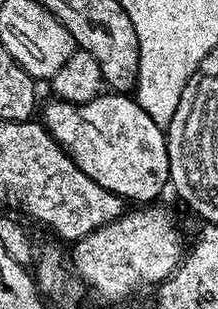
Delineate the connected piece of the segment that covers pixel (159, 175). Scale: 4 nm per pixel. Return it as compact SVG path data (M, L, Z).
M103 91L91 101L80 105L75 105L72 101L51 99L44 109L42 106L41 121L47 126L53 139L57 139L57 143L73 159L73 163L77 163L77 167L81 167L81 171L85 171L85 175L89 175L93 183L101 183L105 191L113 191L131 203L151 203L162 198L159 196L162 195L163 188L168 188L171 168L165 129L150 119L134 96Z

